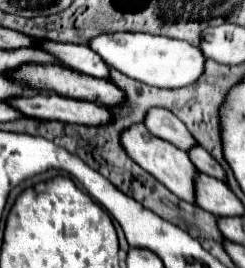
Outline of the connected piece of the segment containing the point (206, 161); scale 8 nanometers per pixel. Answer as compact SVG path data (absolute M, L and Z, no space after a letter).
M195 145L195 147L191 147L191 149L187 151L187 155L189 155L191 163L193 163L199 171L203 171L203 173L207 173L207 175L211 175L211 177L217 177L217 179L223 179L223 181L225 181L225 171L221 169L221 165L219 165L205 149L201 149L199 145Z

